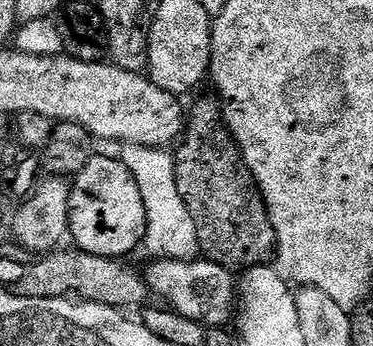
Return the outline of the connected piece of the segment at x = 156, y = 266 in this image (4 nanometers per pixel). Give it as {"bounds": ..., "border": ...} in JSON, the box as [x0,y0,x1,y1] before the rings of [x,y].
{"bounds":[144,258,238,328],"border":[[[157,258],[151,260],[144,271],[151,292],[160,295],[171,308],[186,318],[196,319],[211,328],[227,326],[235,316],[238,303],[238,283],[235,274],[223,265],[205,259],[168,260]]]}

